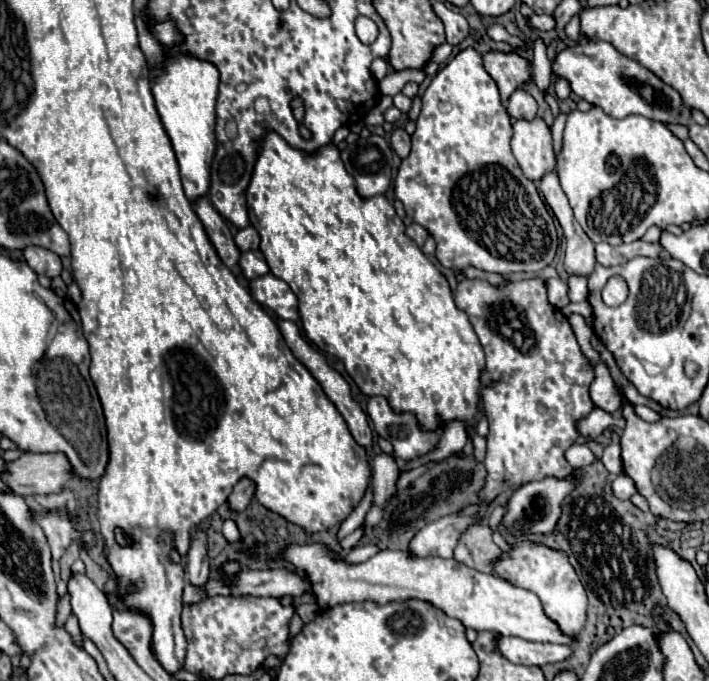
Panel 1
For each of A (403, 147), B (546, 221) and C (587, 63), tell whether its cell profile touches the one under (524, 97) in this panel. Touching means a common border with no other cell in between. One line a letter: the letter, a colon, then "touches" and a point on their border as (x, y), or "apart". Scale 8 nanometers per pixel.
A: apart
B: touches (507, 113)
C: apart

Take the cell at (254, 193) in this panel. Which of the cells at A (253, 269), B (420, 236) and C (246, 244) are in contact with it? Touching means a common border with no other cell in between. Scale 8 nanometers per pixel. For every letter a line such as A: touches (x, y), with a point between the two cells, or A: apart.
A: touches (265, 259)
B: touches (411, 239)
C: touches (258, 234)

